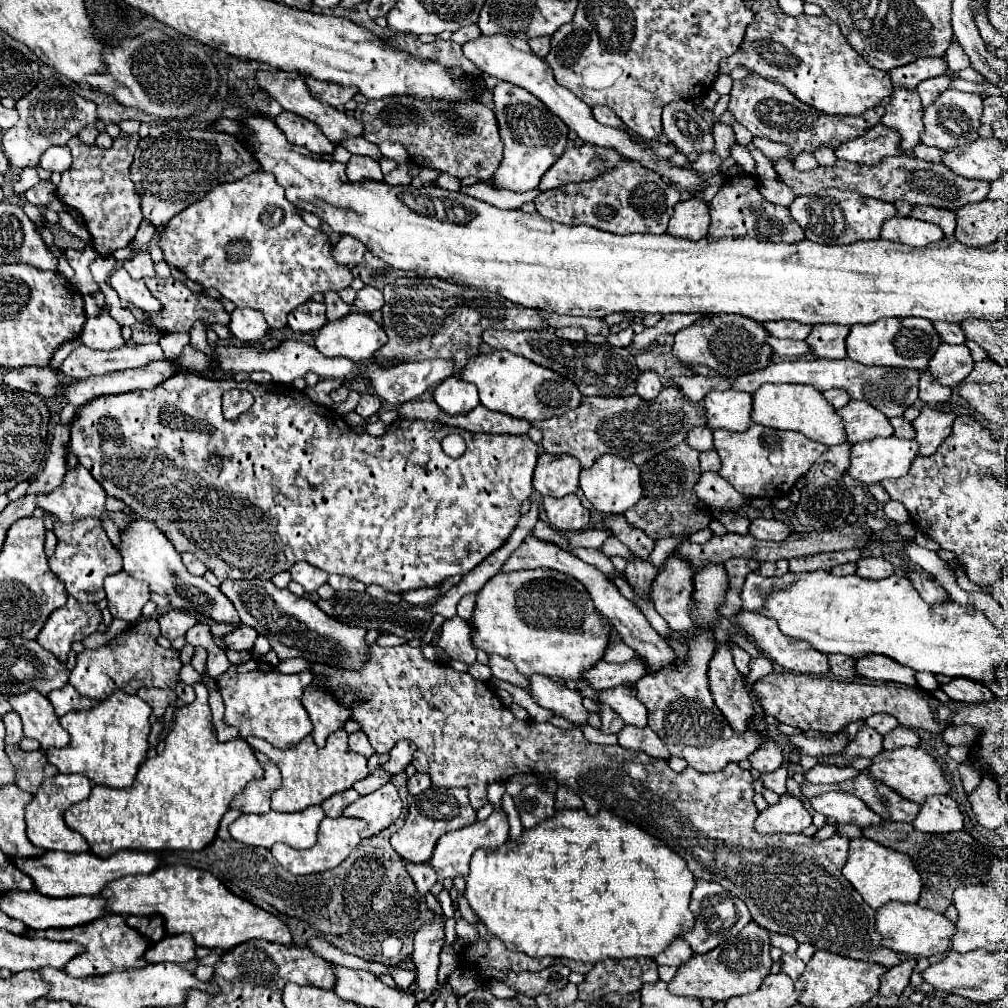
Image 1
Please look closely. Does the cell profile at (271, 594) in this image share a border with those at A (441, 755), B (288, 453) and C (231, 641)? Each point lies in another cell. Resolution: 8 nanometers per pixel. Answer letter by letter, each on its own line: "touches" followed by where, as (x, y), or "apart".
A: touches (343, 668)
B: touches (245, 578)
C: touches (250, 626)

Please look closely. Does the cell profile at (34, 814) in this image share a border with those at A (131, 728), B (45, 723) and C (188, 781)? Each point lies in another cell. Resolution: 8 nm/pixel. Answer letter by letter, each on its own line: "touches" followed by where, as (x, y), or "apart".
A: touches (77, 773)
B: apart
C: touches (71, 828)

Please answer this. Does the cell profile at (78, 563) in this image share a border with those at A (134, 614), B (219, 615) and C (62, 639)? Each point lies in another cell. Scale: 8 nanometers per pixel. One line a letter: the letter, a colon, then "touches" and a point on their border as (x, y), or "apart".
A: touches (105, 578)
B: touches (122, 558)
C: touches (80, 601)

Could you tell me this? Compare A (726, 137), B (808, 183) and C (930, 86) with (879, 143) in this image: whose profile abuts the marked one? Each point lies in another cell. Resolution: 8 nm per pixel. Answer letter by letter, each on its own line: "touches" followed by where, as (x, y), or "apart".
A: apart
B: touches (868, 164)
C: apart

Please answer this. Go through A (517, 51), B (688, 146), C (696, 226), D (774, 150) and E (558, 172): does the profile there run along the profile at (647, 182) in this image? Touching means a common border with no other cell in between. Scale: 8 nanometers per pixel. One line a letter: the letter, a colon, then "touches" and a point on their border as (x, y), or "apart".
A: touches (644, 165)
B: apart
C: touches (672, 214)
D: apart
E: touches (583, 180)

